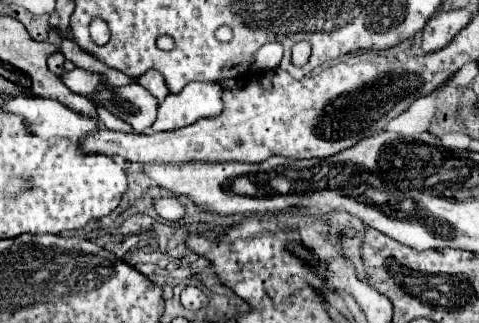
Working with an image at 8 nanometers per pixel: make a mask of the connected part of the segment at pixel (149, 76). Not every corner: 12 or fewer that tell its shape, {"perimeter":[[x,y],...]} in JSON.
{"perimeter":[[149,70],[135,82],[151,90],[159,102],[169,96],[163,76]]}

